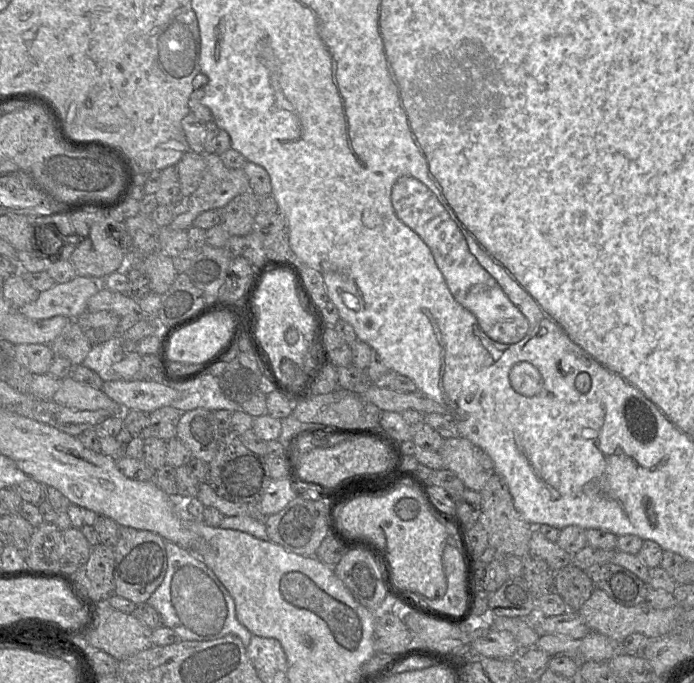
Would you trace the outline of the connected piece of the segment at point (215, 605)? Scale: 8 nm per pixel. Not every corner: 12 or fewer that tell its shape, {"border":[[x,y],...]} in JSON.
{"border":[[166,541],[146,603],[182,641],[252,634],[204,561]]}

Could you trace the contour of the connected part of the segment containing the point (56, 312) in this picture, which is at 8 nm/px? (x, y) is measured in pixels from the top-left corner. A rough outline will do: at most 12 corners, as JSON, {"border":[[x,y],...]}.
{"border":[[76,275],[40,292],[21,314],[32,320],[77,319],[100,289]]}

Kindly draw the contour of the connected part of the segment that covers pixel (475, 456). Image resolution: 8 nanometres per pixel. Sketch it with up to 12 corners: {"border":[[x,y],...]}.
{"border":[[464,437],[444,439],[443,468],[480,492],[496,473],[490,456]]}

